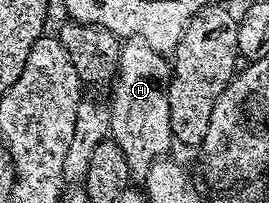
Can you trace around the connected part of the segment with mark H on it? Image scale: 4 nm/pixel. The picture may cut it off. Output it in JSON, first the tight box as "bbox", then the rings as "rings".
{"bbox":[108,38,175,181],"rings":[[[131,38],[121,44],[118,72],[112,80],[114,97],[112,103],[109,102],[108,105],[110,111],[109,134],[112,136],[115,145],[120,149],[120,153],[124,153],[131,176],[138,181],[145,180],[148,169],[157,159],[171,154],[170,143],[175,142],[172,133],[172,121],[168,117],[168,93],[166,92],[170,87],[171,70],[171,60],[156,49],[149,47],[141,39]]]}

